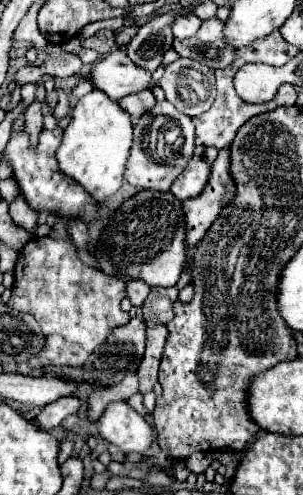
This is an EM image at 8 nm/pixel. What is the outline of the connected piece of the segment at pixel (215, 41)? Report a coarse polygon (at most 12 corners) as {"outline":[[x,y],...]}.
{"outline":[[202,22],[196,36],[174,38],[180,58],[214,70],[228,68],[236,50],[224,38],[224,22]]}

